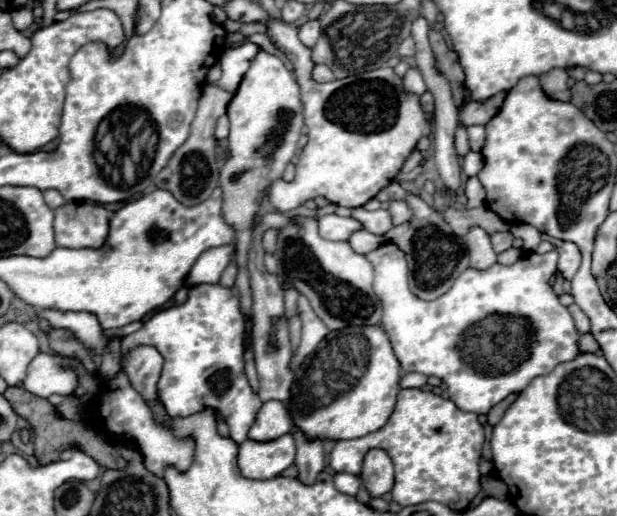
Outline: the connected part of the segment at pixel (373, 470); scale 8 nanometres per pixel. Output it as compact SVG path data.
M372 449L364 457L362 481L370 493L370 497L380 497L394 487L394 467L392 459L382 449Z

